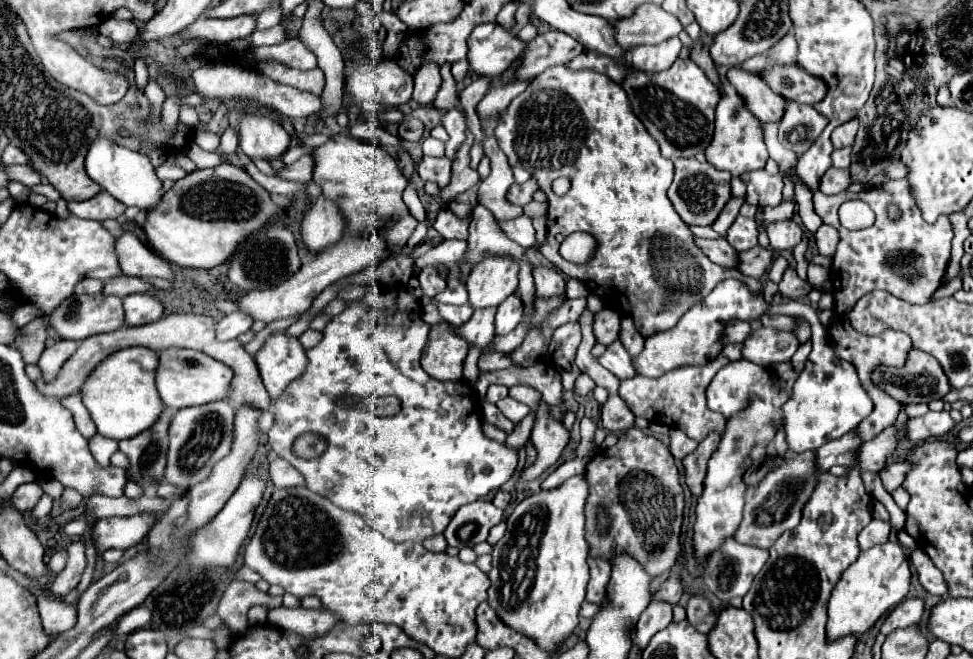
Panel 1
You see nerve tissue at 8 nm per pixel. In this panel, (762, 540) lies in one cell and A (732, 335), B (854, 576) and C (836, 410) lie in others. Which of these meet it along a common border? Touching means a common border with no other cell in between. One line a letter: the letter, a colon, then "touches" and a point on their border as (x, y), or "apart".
A: apart
B: apart
C: touches (801, 452)

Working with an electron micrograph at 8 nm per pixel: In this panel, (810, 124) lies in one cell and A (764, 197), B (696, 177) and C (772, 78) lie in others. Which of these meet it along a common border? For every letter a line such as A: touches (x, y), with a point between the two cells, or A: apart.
A: apart
B: apart
C: touches (800, 102)

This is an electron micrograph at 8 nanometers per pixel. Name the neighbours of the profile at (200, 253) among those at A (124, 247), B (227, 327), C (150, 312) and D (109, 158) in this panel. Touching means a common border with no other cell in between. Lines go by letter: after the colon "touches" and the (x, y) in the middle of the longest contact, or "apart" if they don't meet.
A: touches (159, 254)
B: apart
C: apart
D: touches (158, 202)

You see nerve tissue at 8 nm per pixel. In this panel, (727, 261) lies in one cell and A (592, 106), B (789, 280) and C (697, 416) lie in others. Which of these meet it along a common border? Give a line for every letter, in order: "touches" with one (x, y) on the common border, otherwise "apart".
A: touches (709, 258)
B: apart
C: apart

